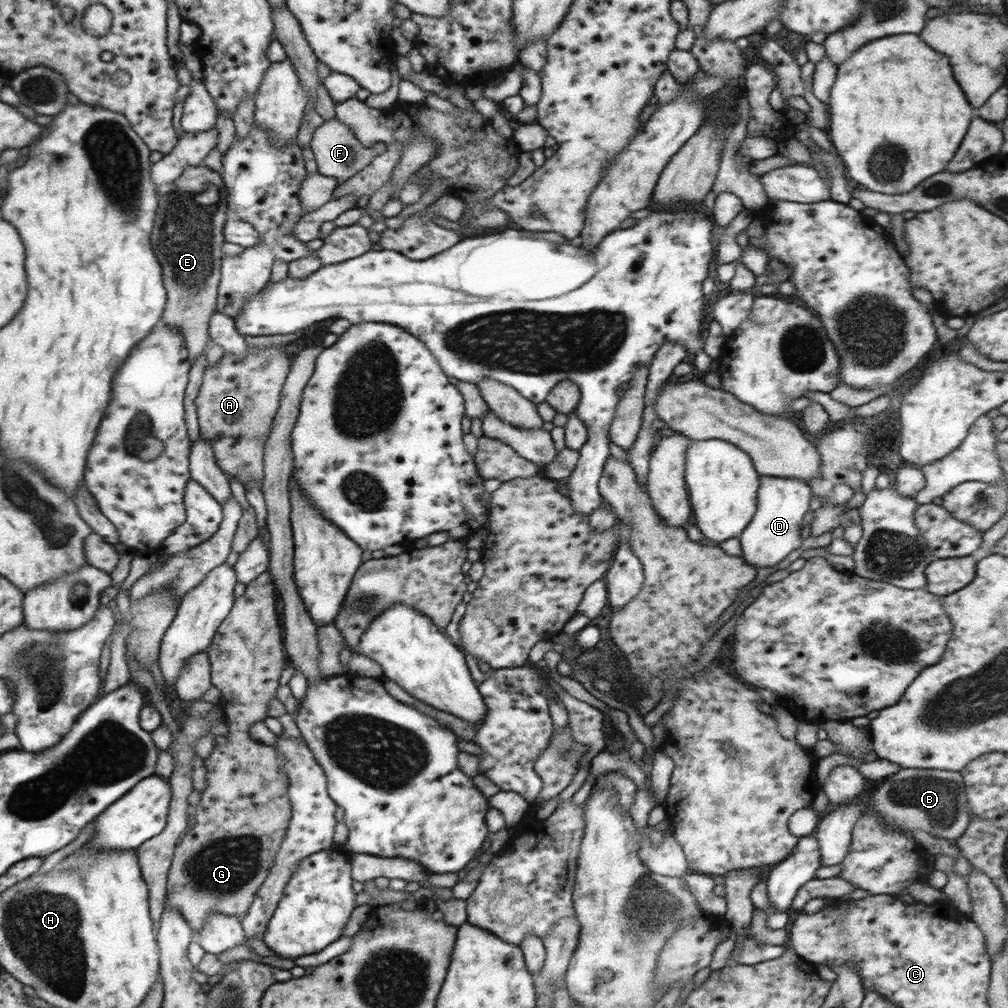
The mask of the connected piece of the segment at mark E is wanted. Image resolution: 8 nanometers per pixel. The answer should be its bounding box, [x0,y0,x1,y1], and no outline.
[152,165,229,361]

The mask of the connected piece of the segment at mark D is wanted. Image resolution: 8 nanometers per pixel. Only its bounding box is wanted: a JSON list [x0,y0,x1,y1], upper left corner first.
[739,475,813,570]

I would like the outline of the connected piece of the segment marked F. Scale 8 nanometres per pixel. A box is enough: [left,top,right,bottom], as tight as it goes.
[311,117,384,185]

